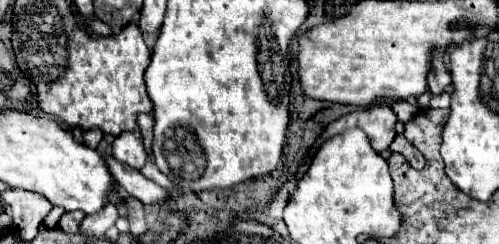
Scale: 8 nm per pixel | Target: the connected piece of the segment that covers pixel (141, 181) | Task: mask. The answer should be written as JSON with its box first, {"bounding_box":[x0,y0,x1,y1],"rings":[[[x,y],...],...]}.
{"bounding_box":[104,155,168,203],"rings":[[[106,155],[104,159],[106,159],[106,165],[110,167],[110,173],[114,175],[116,183],[122,187],[124,193],[140,199],[142,203],[164,203],[166,201],[168,193],[154,181],[140,175],[138,169],[130,169],[122,163],[116,163],[112,155]]]}

